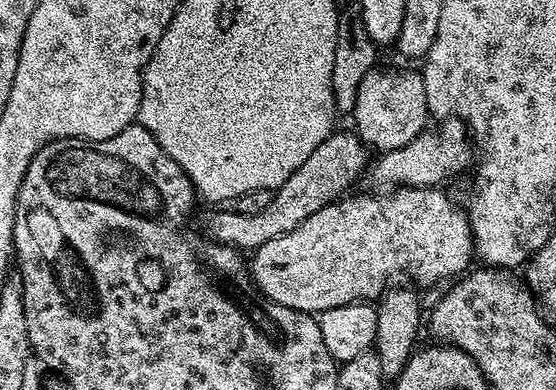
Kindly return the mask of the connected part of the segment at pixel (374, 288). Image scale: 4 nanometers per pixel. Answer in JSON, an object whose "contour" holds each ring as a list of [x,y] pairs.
{"contour":[[[402,186],[379,193],[383,194],[342,196],[307,216],[294,230],[275,240],[267,240],[267,244],[252,251],[251,277],[257,289],[273,302],[320,316],[324,310],[339,308],[348,302],[380,299],[386,290],[398,284],[433,286],[444,278],[456,279],[470,269],[469,261],[474,261],[475,251],[469,215],[441,188]]]}

